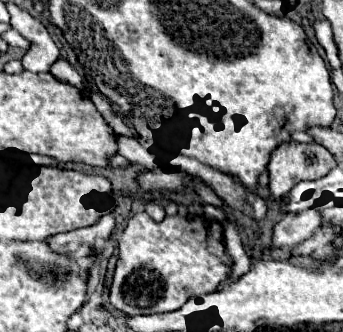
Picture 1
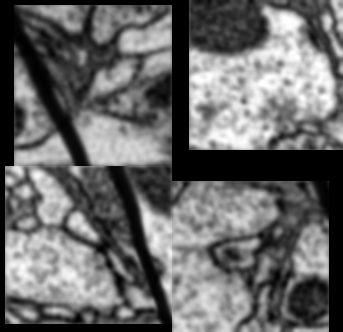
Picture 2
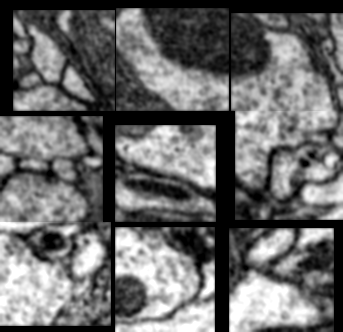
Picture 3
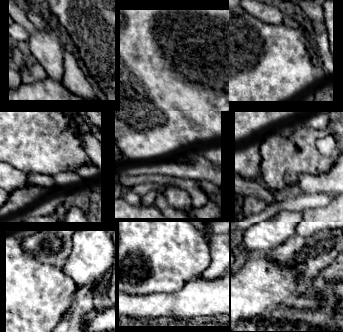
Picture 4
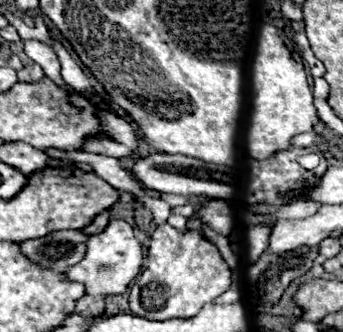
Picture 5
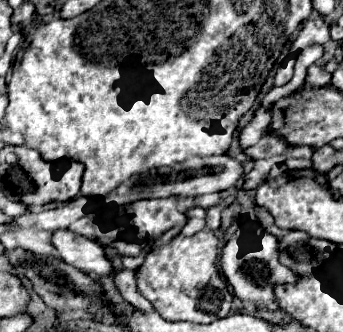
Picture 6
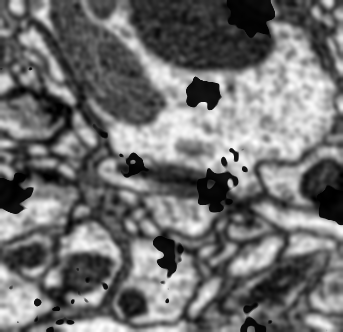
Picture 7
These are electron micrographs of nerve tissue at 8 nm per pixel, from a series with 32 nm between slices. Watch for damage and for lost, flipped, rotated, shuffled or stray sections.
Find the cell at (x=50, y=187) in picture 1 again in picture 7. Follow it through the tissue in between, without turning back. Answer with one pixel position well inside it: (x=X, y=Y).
(x=42, y=200)

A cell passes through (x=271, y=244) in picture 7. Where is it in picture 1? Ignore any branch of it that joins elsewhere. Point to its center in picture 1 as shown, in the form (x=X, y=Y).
(x=295, y=229)

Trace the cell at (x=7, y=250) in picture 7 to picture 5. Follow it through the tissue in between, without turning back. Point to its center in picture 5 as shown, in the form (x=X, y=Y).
(x=63, y=250)

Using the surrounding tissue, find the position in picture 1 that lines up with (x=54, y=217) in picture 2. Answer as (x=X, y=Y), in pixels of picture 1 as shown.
(x=40, y=63)

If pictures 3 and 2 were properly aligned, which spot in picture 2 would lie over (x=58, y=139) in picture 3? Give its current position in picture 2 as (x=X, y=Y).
(x=85, y=287)

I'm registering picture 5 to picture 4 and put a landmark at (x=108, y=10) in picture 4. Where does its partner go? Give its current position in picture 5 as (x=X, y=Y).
(x=110, y=8)

